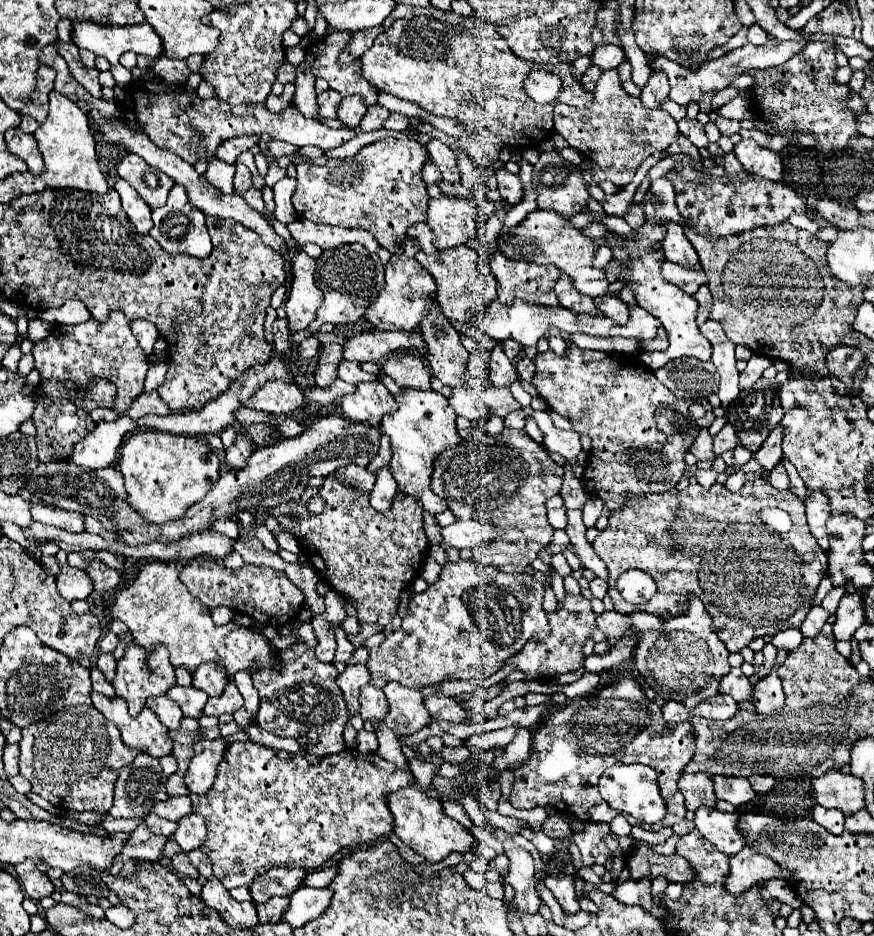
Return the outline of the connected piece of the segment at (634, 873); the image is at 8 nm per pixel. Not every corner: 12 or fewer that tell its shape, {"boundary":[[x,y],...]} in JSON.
{"boundary":[[641,841],[625,859],[629,879],[693,883],[683,857],[663,857]]}

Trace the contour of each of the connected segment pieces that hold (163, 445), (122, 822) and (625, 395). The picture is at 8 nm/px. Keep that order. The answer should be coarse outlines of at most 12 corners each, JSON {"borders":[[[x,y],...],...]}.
{"borders":[[[141,429],[121,447],[131,507],[185,515],[219,479],[195,437]],[[107,814],[99,824],[110,834],[129,833],[143,822],[135,819],[114,819]],[[537,353],[533,385],[593,439],[591,495],[671,491],[695,433],[623,353]]]}

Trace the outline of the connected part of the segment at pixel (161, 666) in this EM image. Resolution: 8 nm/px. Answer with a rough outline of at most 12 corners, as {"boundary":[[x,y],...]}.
{"boundary":[[129,643],[113,687],[133,717],[165,695],[175,673],[164,645]]}

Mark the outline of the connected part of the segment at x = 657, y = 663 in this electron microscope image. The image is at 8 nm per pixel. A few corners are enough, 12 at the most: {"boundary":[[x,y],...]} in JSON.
{"boundary":[[709,613],[641,633],[635,667],[663,699],[717,695],[731,669]]}

